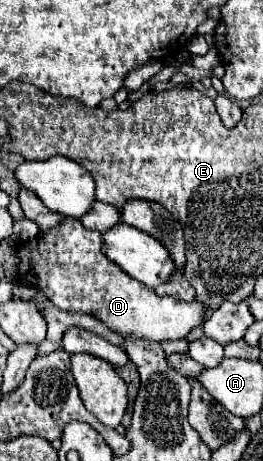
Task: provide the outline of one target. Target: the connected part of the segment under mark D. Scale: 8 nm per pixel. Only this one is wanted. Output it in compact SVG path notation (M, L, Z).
M63 218L63 222L51 228L49 232L23 242L17 248L17 258L19 258L17 264L19 282L41 288L57 308L77 314L89 314L121 336L137 336L141 340L151 340L151 342L179 340L185 338L185 334L189 334L193 326L199 326L207 312L197 300L187 304L181 300L173 300L171 296L157 296L143 282L131 278L125 270L121 270L115 262L111 262L103 254L103 236L97 230L85 228L77 218Z

